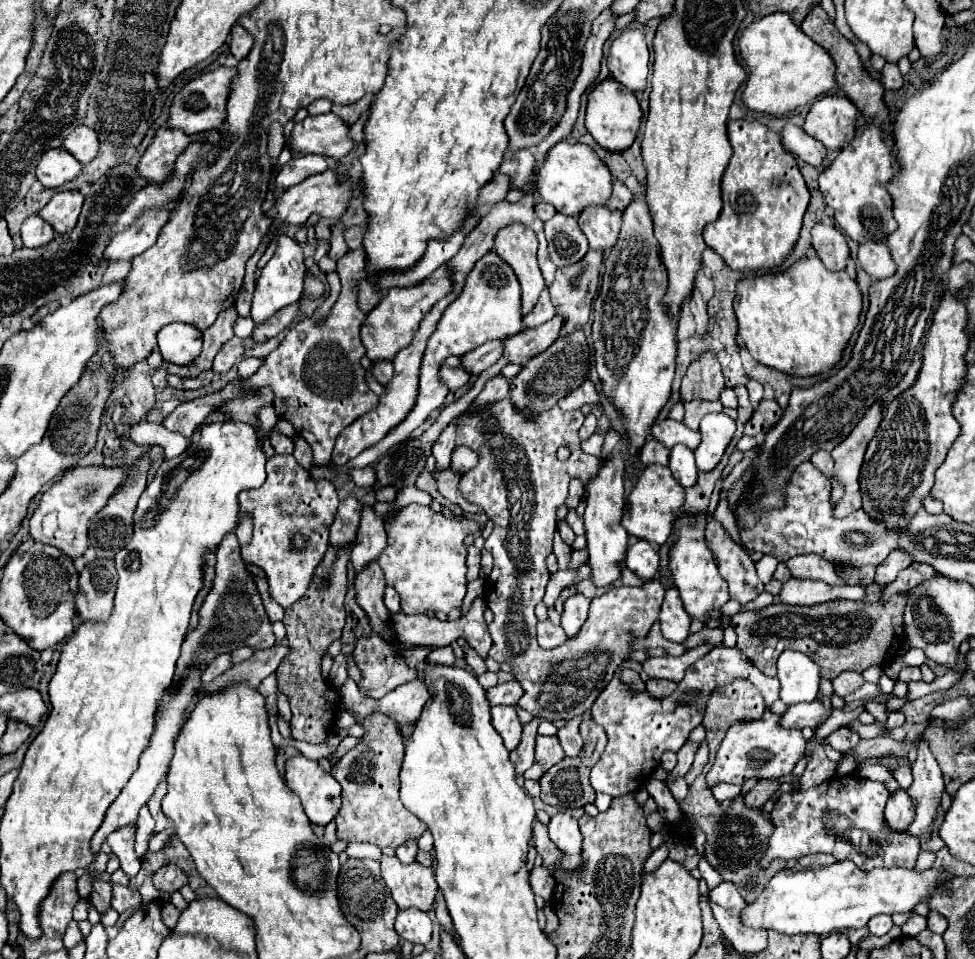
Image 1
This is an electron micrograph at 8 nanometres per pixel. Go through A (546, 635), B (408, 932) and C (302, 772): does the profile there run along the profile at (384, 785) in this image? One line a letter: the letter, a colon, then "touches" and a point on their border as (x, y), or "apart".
A: apart
B: apart
C: touches (340, 793)

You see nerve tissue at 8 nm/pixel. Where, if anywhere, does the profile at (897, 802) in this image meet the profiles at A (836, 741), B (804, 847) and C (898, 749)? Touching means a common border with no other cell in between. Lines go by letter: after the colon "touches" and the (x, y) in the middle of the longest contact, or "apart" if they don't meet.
A: apart
B: touches (885, 817)
C: apart

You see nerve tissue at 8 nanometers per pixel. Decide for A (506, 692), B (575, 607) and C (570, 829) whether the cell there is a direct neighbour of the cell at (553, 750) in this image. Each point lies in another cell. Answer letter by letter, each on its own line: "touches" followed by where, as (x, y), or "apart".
A: apart
B: apart
C: apart

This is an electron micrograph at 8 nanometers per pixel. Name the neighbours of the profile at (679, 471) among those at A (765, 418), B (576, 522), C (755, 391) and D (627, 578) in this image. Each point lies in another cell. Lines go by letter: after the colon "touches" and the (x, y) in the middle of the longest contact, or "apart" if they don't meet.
A: apart
B: apart
C: apart
D: apart

